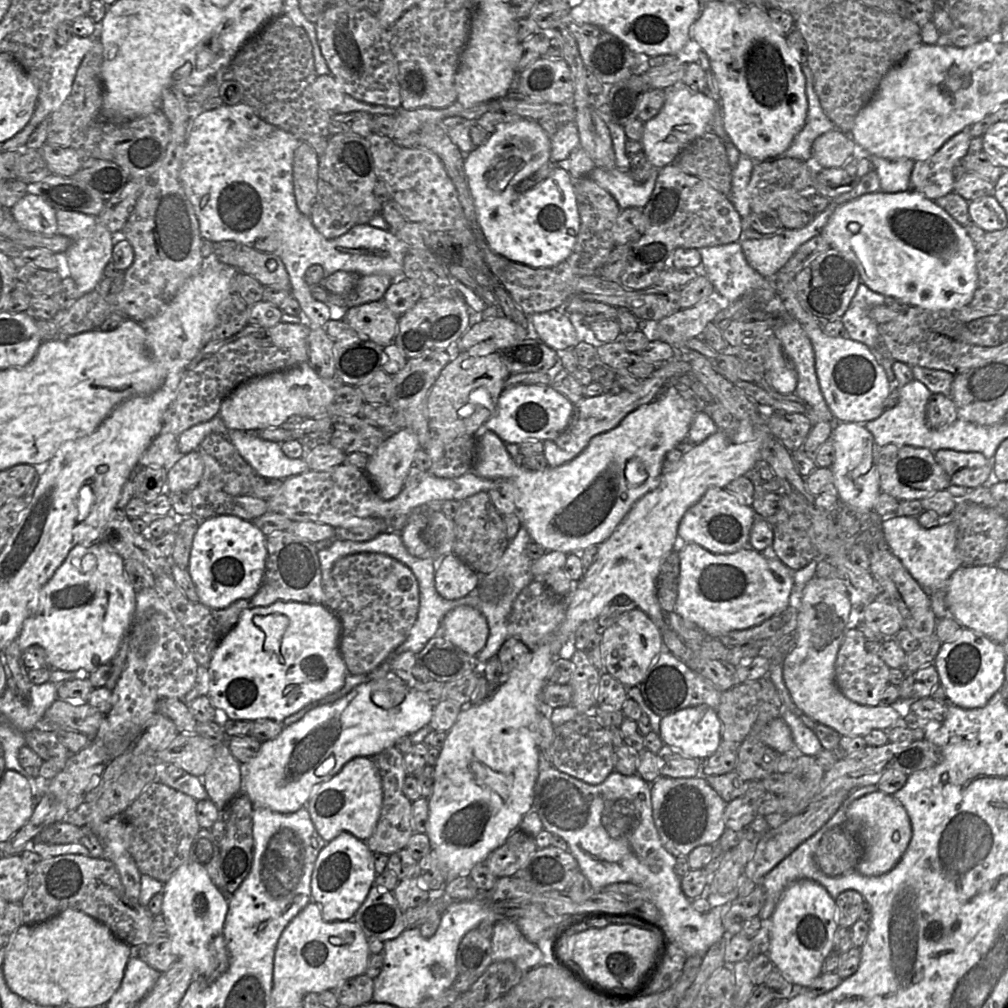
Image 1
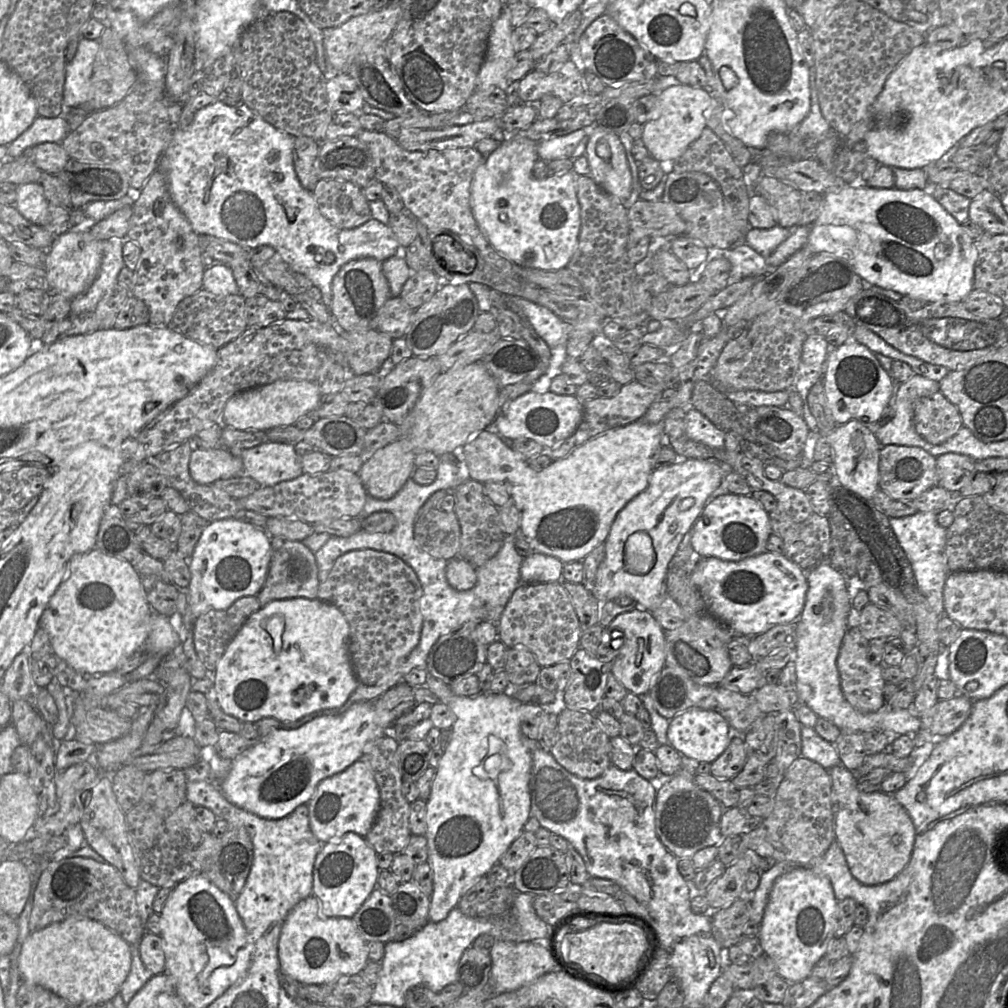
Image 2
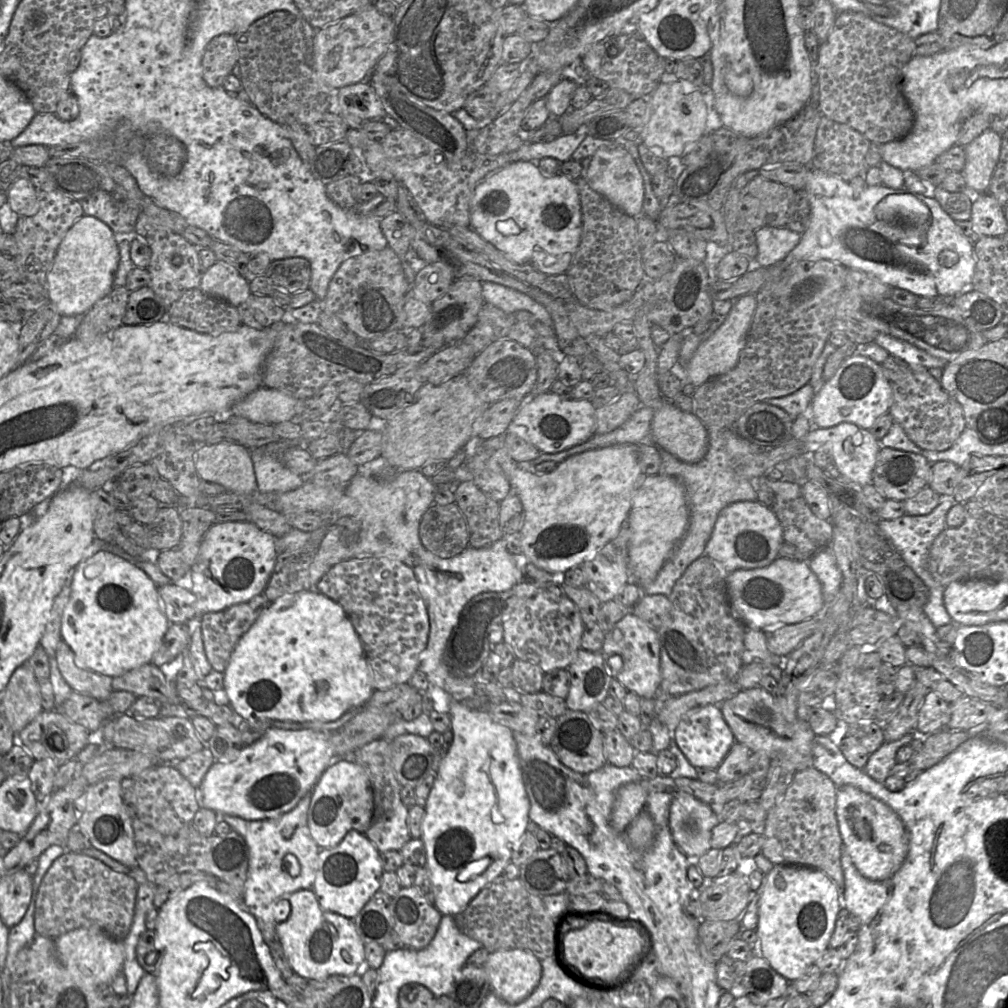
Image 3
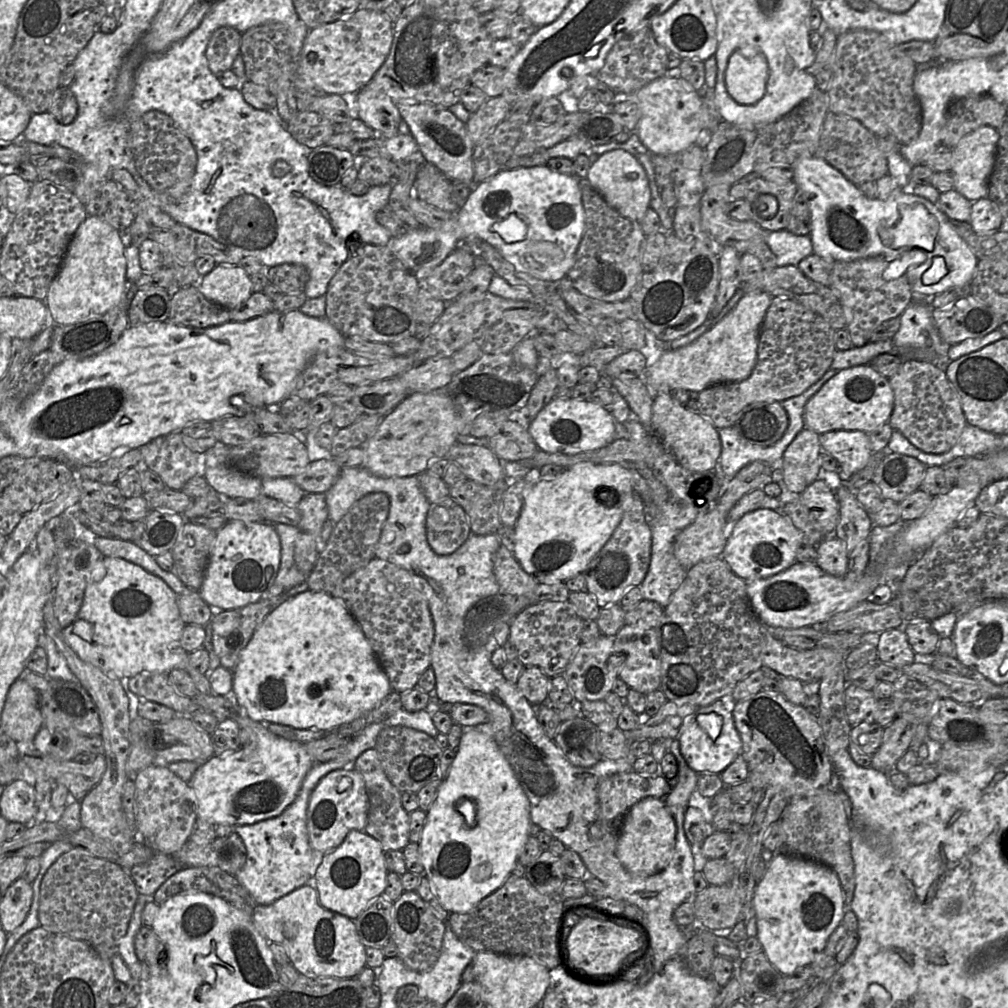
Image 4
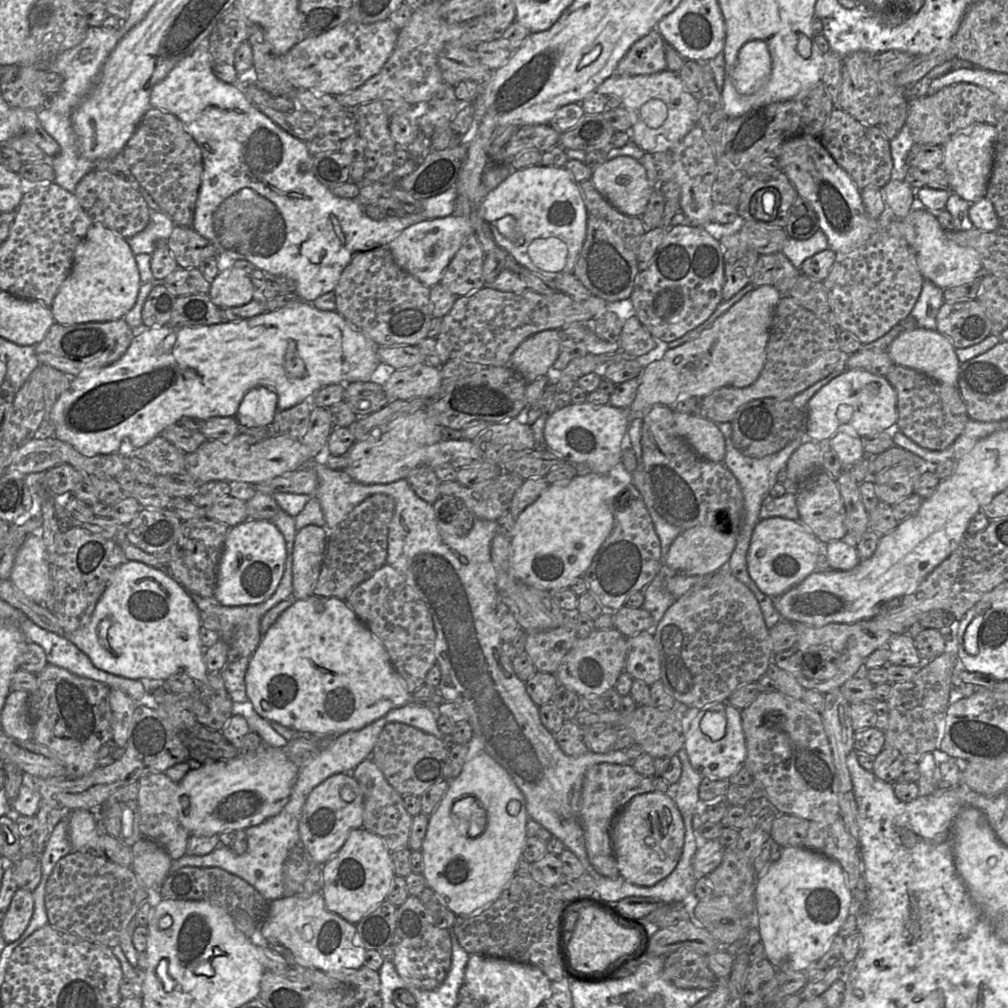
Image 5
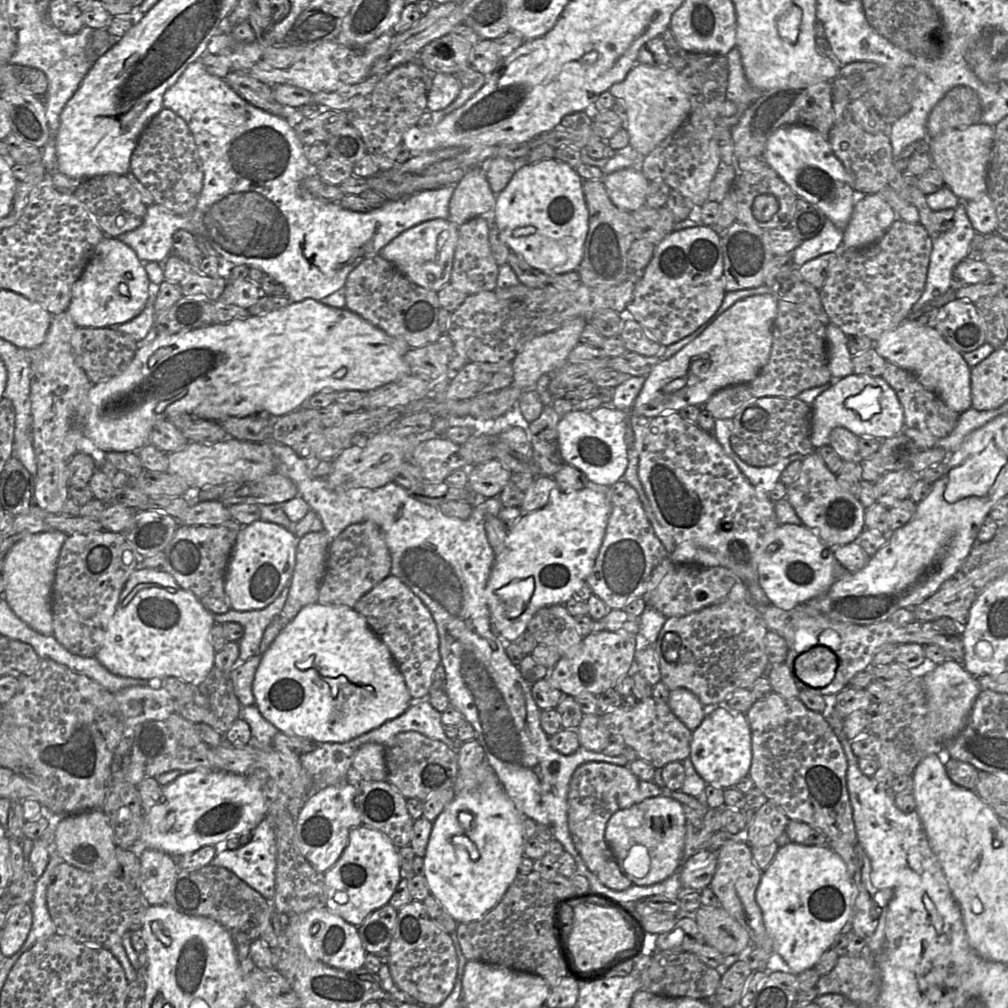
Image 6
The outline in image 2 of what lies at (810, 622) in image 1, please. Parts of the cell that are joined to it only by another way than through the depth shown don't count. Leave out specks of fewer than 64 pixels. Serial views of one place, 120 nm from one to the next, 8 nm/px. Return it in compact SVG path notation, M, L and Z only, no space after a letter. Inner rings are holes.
M828 561L821 562L807 571L808 589L806 593L803 610L796 620L796 646L794 651L794 662L796 668L796 689L803 704L818 715L830 720L838 726L842 732L866 732L881 730L892 736L903 734L916 734L921 727L921 721L912 709L893 709L885 706L883 709L863 713L855 709L845 698L837 667L837 659L845 634L848 630L848 617L851 612L852 600L850 597L850 587L848 590L847 579L844 575L836 570Z

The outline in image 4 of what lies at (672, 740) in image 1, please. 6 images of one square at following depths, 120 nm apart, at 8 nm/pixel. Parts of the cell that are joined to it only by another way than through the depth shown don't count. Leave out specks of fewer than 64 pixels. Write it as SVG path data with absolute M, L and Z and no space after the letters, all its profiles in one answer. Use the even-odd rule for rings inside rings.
M716 700L707 706L699 707L687 720L677 739L686 762L698 774L710 772L720 775L742 754L742 740L735 727L731 703L728 700Z

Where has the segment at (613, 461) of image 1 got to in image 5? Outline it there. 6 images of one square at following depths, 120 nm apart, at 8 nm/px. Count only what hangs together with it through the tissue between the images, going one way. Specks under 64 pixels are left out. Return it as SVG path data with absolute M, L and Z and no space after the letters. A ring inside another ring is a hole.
M594 472L548 485L540 496L516 517L510 538L510 563L514 576L526 585L548 592L569 588L577 578L583 576L600 546L611 533L615 525L616 500L626 485L629 484L620 483L608 474Z

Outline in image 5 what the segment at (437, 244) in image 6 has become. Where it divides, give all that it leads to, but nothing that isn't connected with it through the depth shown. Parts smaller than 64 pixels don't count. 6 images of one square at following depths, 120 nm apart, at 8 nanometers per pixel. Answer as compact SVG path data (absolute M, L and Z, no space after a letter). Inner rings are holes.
M454 215L429 219L404 229L386 247L396 263L407 273L428 287L440 283L444 270L459 250L463 241L474 233L468 216Z

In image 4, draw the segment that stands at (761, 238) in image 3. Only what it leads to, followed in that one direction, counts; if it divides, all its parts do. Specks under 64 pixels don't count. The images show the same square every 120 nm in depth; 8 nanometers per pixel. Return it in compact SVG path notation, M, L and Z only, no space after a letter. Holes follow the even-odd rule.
M786 229L768 231L765 242L774 253L777 266L797 266L801 260L813 254L810 235L795 235Z

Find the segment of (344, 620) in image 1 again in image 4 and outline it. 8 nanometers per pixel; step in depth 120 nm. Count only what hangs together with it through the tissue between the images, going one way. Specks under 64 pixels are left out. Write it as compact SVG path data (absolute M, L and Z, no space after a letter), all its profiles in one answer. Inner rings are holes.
M375 557L346 577L330 595L342 600L360 625L388 677L392 691L402 693L417 687L420 676L430 667L434 624L427 601L416 588L411 575L399 566Z

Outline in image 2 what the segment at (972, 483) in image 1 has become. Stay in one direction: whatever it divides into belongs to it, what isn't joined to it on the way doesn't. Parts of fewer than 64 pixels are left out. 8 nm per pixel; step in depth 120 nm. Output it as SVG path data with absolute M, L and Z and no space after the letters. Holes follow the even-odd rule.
M958 453L937 456L938 485L949 493L960 492L972 480L976 462L971 457Z

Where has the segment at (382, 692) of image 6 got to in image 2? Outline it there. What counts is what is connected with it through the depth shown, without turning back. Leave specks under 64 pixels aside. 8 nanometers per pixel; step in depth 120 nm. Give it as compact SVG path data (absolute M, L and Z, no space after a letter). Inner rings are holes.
M303 597L293 599L274 600L253 613L242 628L227 646L223 656L217 663L214 671L213 688L217 695L217 702L224 713L229 714L243 722L256 722L265 717L273 717L280 723L296 721L313 712L324 709L342 707L359 685L349 654L350 627L344 614L335 605L318 598L307 599Z

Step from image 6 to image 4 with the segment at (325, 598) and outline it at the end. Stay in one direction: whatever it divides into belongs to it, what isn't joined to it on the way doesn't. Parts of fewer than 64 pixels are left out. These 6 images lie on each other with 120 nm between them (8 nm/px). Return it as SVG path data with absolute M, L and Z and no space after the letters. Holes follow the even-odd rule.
M383 492L370 493L359 499L335 524L324 550L319 554L312 572L307 577L308 590L332 591L349 575L375 558L375 547L388 517L390 500Z

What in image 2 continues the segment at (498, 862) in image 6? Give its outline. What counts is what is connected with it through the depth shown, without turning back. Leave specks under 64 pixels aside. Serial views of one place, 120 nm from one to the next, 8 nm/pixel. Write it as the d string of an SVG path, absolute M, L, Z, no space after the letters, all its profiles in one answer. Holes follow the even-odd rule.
M429 675L425 686L455 714L451 741L436 768L431 793L426 803L428 860L433 872L429 922L443 921L457 907L462 895L499 862L531 817L531 748L520 732L520 705L507 693L465 697L454 694L450 686Z

